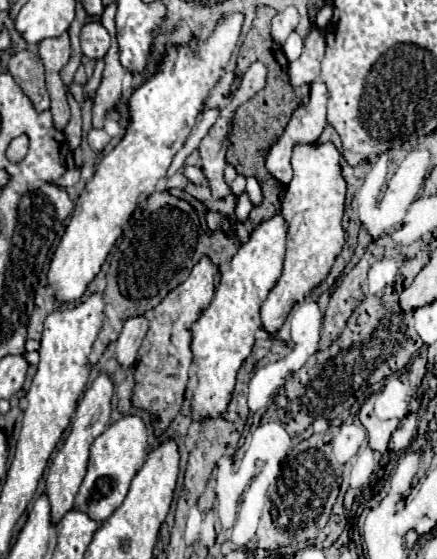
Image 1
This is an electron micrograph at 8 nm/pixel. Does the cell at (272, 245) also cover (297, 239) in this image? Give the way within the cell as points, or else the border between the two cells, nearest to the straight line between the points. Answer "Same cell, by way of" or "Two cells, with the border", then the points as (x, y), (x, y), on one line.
Two cells, with the border (266, 300), (270, 290), (274, 289), (282, 273), (285, 260), (287, 224), (286, 219), (282, 216), (282, 212), (279, 211)

